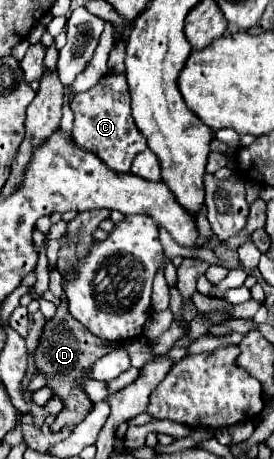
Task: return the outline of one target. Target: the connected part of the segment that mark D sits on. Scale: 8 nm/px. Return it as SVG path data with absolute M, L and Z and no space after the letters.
M62 297L62 303L56 311L56 317L52 321L46 323L42 339L40 339L40 347L36 349L36 367L40 373L48 375L48 387L52 387L56 391L56 395L64 401L64 411L56 417L56 421L52 423L52 431L58 431L62 425L78 425L88 411L92 409L90 399L82 393L82 383L88 379L88 369L92 367L92 363L110 353L114 349L112 343L106 343L98 337L94 337L88 329L84 329L76 319L70 317L68 309L66 309L66 301Z

